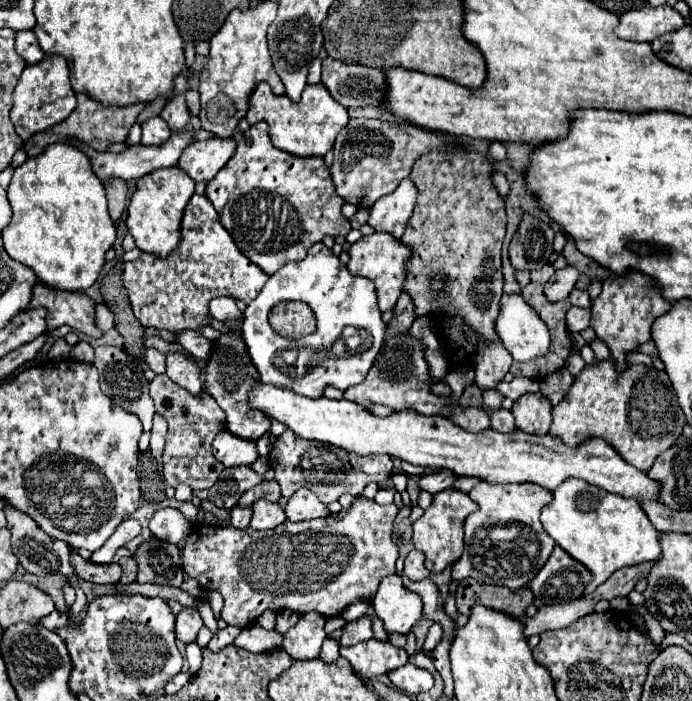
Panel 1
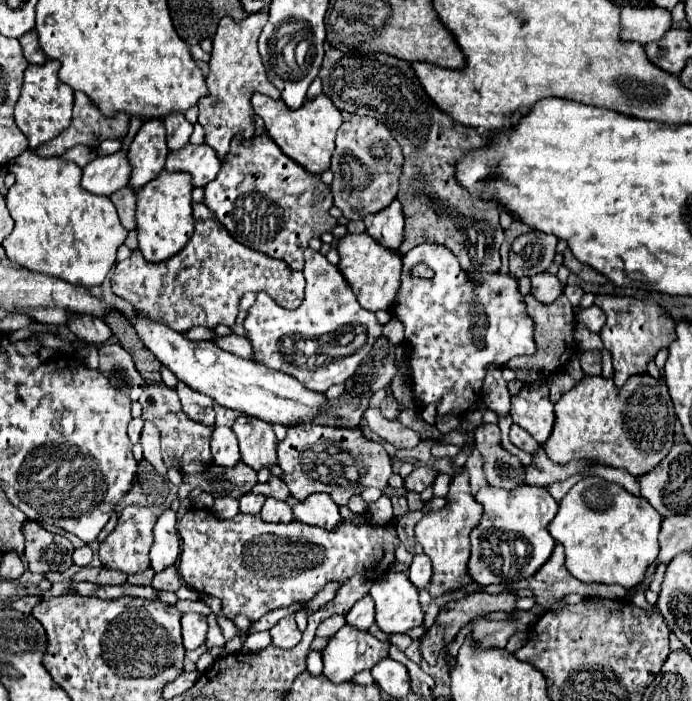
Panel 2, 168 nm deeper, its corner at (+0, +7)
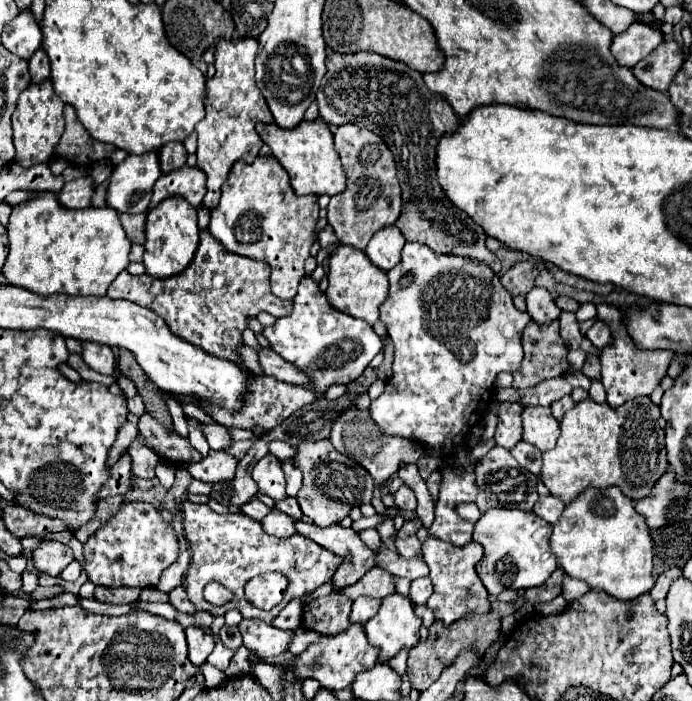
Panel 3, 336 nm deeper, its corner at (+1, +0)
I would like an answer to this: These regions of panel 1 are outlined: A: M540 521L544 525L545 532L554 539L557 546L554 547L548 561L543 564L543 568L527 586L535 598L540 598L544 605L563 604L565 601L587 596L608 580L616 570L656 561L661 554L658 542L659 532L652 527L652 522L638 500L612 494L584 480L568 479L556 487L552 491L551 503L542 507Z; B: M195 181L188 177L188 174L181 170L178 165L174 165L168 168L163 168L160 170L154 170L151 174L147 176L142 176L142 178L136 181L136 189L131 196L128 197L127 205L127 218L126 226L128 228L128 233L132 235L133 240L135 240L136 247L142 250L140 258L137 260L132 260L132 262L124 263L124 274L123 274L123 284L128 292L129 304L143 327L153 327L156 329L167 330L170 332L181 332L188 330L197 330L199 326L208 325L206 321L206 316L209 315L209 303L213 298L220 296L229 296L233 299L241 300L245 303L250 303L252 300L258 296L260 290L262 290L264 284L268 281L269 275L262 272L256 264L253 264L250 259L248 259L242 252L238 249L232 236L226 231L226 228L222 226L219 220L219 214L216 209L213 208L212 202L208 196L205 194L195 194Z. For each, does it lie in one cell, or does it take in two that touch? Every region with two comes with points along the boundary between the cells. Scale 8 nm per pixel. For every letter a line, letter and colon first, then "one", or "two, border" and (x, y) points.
A: two, border (557, 545), (579, 561), (591, 573), (592, 579), (583, 589), (583, 594)
B: two, border (194, 192), (183, 210), (177, 245), (164, 256), (143, 252)

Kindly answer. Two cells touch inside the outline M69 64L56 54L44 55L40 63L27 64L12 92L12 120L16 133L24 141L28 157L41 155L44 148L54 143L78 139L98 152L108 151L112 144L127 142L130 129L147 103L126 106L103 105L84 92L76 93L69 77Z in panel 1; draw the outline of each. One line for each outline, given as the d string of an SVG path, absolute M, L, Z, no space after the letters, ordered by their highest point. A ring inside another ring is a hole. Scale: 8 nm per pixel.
M56 54L44 55L40 63L27 64L12 92L12 120L16 133L24 142L34 134L43 132L63 122L77 106L77 93L72 88L69 64L64 57Z
M84 92L77 93L77 106L63 122L55 124L43 132L34 134L23 143L28 157L41 155L44 148L54 143L67 143L78 139L98 152L108 151L112 144L127 142L130 129L136 118L146 108L147 103L128 104L126 106L103 105Z

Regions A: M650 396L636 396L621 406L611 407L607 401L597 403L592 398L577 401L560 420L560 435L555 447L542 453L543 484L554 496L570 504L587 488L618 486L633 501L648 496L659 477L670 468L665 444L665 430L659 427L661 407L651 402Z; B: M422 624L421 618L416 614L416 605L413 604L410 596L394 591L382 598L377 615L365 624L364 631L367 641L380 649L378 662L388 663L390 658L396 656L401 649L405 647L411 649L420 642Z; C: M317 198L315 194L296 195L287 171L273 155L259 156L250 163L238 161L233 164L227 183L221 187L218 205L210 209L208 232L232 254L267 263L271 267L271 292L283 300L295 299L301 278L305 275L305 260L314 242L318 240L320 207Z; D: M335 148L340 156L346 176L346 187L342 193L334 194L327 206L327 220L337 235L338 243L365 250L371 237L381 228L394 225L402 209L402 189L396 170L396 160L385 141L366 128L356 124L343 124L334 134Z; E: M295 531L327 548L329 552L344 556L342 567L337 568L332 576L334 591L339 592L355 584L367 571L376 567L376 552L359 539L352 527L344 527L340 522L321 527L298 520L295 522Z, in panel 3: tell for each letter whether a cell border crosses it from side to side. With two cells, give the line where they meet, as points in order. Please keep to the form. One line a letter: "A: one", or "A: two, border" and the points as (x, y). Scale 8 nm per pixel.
A: one
B: one
C: one
D: one
E: one

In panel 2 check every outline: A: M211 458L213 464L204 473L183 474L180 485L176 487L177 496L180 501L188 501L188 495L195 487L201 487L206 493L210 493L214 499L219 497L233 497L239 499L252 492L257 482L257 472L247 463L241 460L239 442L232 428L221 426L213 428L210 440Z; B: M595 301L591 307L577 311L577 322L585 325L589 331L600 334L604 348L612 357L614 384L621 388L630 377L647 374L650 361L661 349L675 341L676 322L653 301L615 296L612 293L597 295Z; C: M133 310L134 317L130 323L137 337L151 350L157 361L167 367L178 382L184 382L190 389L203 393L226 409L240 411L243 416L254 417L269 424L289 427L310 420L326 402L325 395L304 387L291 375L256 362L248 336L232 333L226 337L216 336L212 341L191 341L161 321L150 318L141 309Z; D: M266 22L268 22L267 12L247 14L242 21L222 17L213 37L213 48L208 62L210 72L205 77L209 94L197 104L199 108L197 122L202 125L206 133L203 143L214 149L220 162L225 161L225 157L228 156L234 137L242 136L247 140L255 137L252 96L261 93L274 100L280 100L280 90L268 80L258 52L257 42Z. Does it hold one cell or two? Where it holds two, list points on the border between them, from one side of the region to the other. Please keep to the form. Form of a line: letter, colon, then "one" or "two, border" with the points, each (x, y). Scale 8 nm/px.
A: two, border (241, 460), (232, 466), (213, 464)
B: two, border (595, 303), (606, 318), (599, 333)
C: two, border (213, 340), (215, 344), (229, 352), (243, 358), (253, 359)
D: one

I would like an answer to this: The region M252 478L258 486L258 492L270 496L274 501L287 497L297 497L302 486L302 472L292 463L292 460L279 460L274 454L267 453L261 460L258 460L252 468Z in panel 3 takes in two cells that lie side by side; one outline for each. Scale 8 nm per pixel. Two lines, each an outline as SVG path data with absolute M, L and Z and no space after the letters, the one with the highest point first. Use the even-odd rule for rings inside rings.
M267 453L253 465L252 478L257 483L258 492L267 494L274 501L288 496L282 461L274 454Z
M284 459L282 461L286 481L286 494L290 497L297 497L297 494L302 486L302 472L292 463L292 460Z

